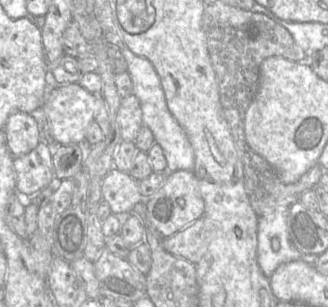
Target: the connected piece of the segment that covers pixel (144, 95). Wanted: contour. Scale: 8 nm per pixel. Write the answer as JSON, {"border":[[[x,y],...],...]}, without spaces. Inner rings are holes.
{"border":[[[126,45],[121,48],[121,52],[128,65],[133,94],[140,102],[142,122],[151,130],[154,141],[162,148],[167,162],[167,171],[193,171],[195,164],[193,148],[183,128],[169,111],[161,81],[154,66],[147,58],[134,54]]]}

